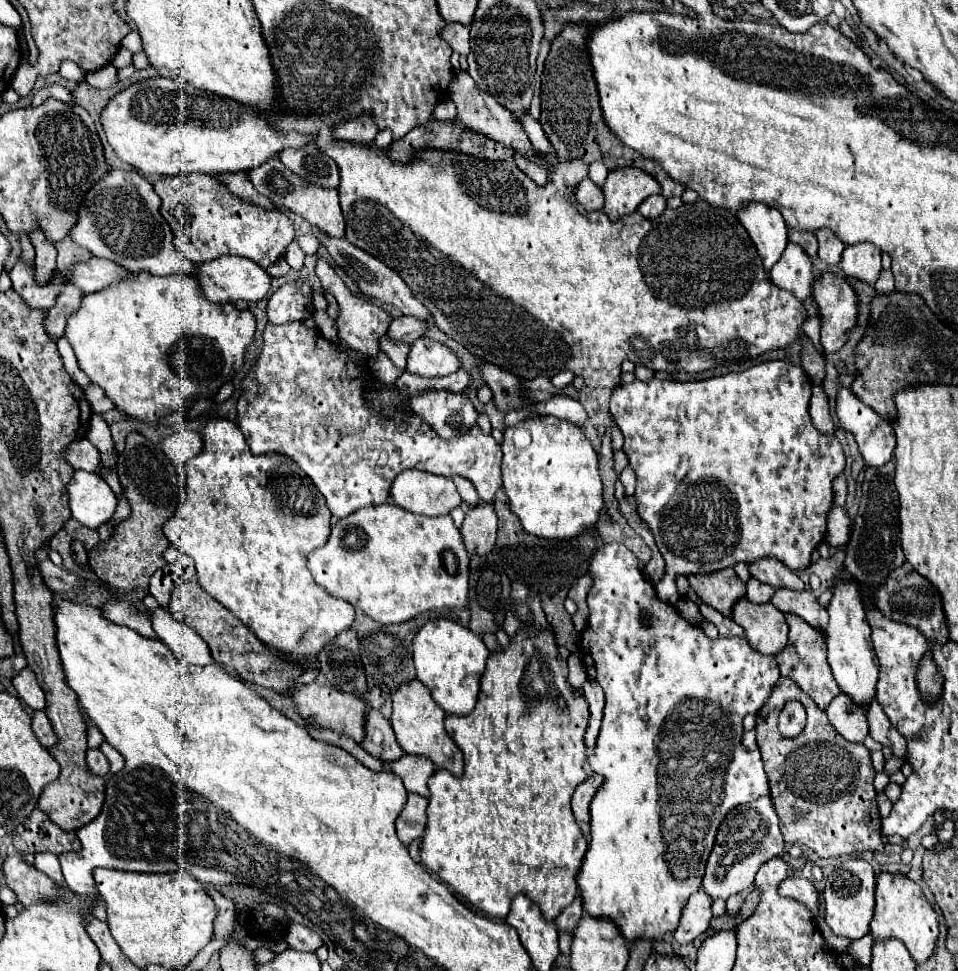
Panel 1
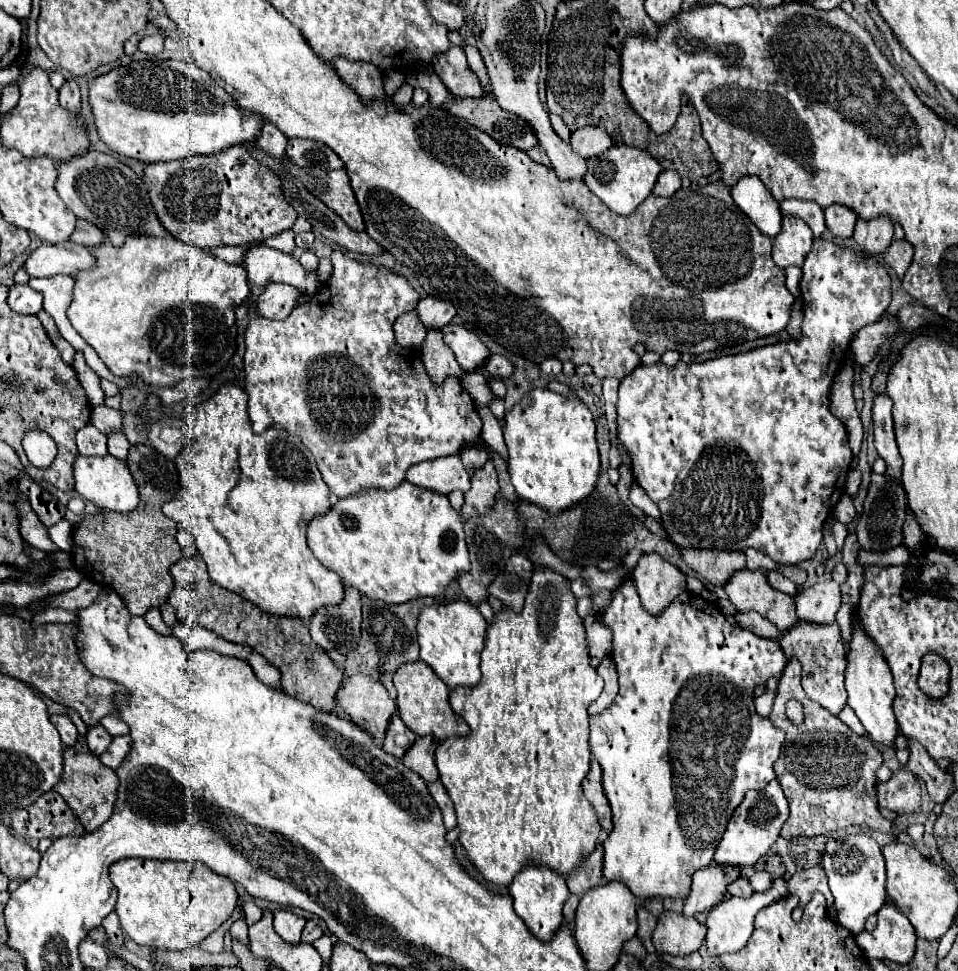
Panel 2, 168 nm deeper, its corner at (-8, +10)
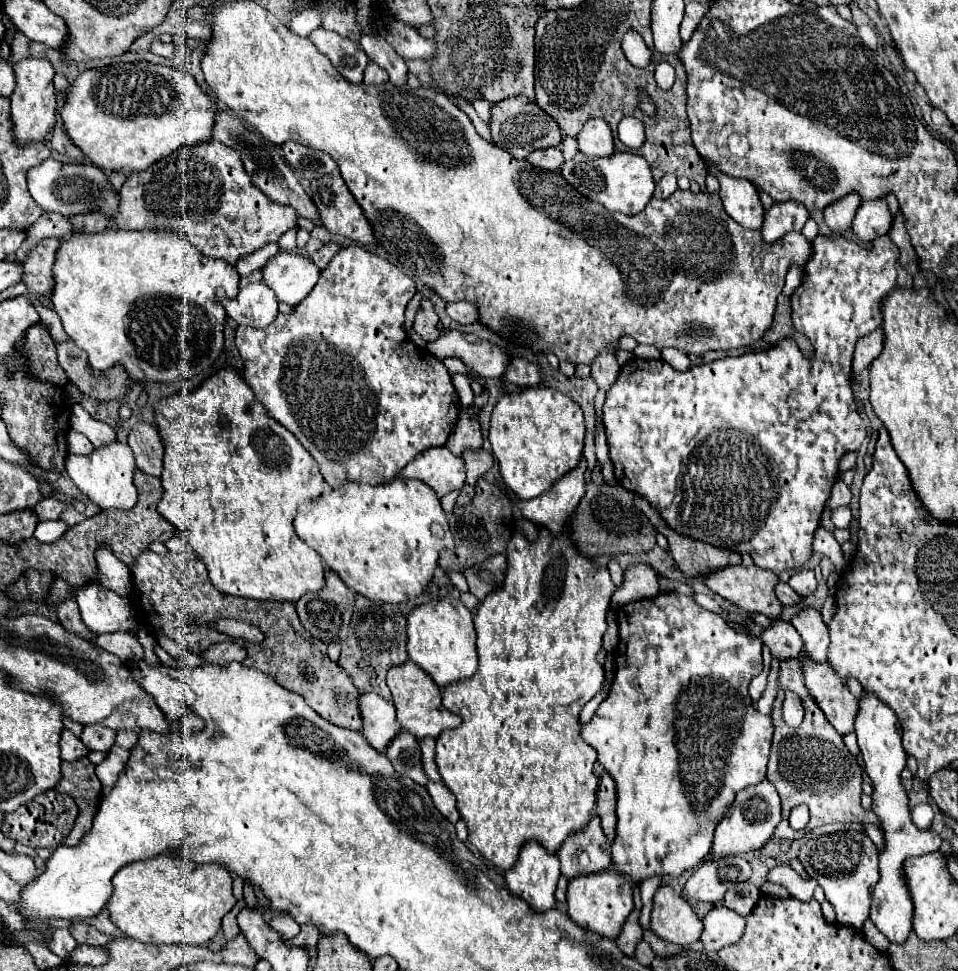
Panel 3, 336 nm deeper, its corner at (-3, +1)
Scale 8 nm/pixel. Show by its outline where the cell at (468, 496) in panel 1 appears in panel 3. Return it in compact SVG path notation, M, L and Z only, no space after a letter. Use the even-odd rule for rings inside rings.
M462 410L462 418L454 428L454 434L450 434L450 442L446 442L446 446L456 456L462 456L462 452L470 448L482 448L482 434L478 420L470 418L466 410Z

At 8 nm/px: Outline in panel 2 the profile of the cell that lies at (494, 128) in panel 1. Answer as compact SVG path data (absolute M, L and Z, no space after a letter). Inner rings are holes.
M451 45L447 53L439 53L439 57L435 57L433 69L441 77L441 81L447 85L447 89L453 91L459 99L487 97L479 85L477 75L467 65L463 47Z

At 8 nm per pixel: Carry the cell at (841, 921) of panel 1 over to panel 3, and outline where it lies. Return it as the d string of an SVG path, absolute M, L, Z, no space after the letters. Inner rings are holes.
M850 828L846 832L830 836L820 836L808 840L802 846L798 860L804 864L806 872L812 878L816 878L818 884L824 888L826 900L832 904L836 912L836 922L840 926L850 926L854 930L860 930L870 914L874 886L880 880L878 850L872 844L872 840L858 828Z

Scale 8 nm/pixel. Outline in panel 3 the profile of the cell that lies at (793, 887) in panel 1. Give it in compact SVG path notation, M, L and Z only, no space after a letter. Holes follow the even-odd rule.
M714 906L704 916L702 922L704 922L704 932L700 940L706 952L718 952L726 946L740 942L746 928L746 918L726 906Z

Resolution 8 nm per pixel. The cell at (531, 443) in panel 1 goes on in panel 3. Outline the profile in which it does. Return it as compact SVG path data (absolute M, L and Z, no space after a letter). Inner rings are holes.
M546 386L504 394L494 406L488 440L508 488L520 500L538 498L548 492L564 474L574 470L582 458L582 408L566 394Z

